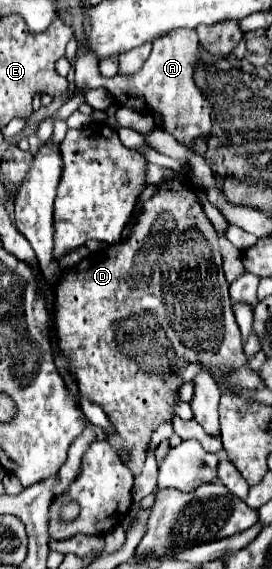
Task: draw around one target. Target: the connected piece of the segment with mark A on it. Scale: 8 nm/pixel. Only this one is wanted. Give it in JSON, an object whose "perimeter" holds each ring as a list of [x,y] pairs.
{"perimeter":[[[179,29],[155,39],[153,51],[139,73],[115,75],[109,79],[99,73],[99,59],[87,47],[85,39],[81,39],[81,45],[85,47],[85,51],[75,61],[75,83],[87,83],[87,87],[105,87],[121,107],[161,113],[161,129],[171,133],[183,145],[191,145],[195,137],[207,135],[211,131],[211,103],[193,79],[195,63],[199,63],[199,43],[195,31]]]}

